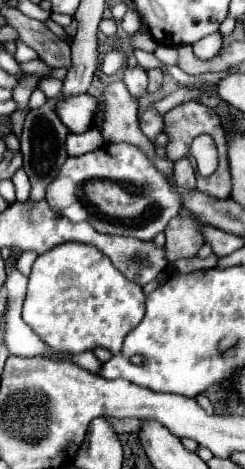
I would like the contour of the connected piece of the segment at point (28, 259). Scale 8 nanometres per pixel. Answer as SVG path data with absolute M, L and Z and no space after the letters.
M22 252L22 254L20 254L20 258L18 258L18 270L20 270L24 276L30 274L30 268L32 268L36 256L38 256L38 254L34 254L34 252Z

